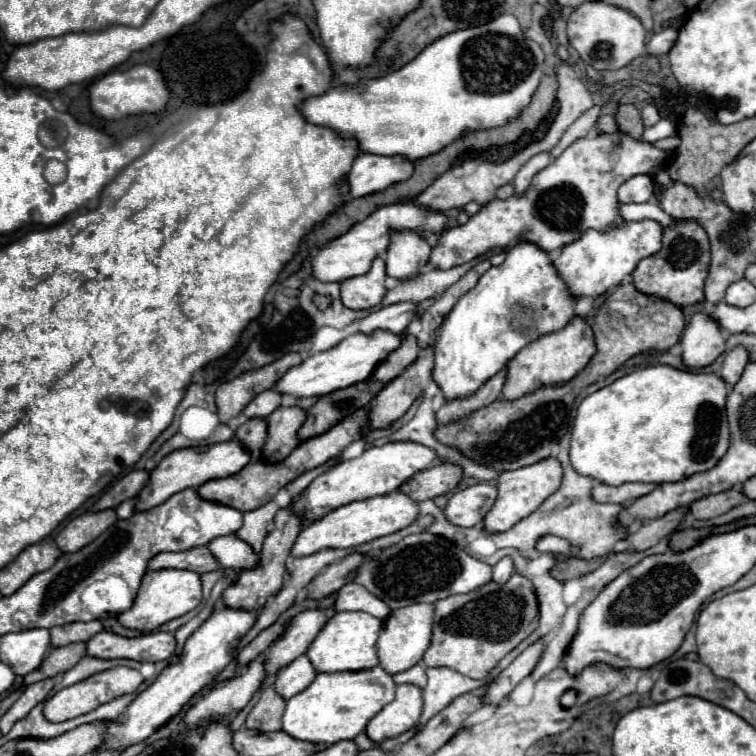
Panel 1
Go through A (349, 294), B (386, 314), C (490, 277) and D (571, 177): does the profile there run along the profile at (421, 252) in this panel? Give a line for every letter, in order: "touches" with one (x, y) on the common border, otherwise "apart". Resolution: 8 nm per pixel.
A: touches (384, 266)
B: apart
C: apart
D: touches (430, 253)

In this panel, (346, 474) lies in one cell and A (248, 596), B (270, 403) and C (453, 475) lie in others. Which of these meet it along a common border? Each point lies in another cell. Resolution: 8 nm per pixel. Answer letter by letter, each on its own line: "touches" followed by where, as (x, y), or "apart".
A: touches (295, 514)
B: apart
C: touches (417, 472)

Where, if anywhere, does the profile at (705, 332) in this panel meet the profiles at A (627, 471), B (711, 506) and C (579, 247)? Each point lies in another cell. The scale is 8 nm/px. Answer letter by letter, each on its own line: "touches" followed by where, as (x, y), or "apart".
A: touches (694, 368)
B: apart
C: apart

